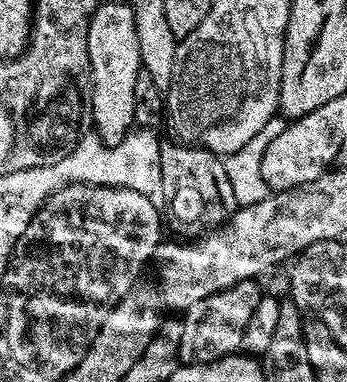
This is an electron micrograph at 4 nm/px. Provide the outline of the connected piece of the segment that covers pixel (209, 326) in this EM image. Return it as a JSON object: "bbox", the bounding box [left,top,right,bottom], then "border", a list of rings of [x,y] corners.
{"bbox":[178,279,264,364],"border":[[[253,279],[228,286],[185,309],[178,343],[178,359],[182,364],[207,364],[221,356],[237,353],[242,348],[244,326],[248,326],[252,310],[256,310],[264,295],[264,289],[258,283],[257,279]]]}

